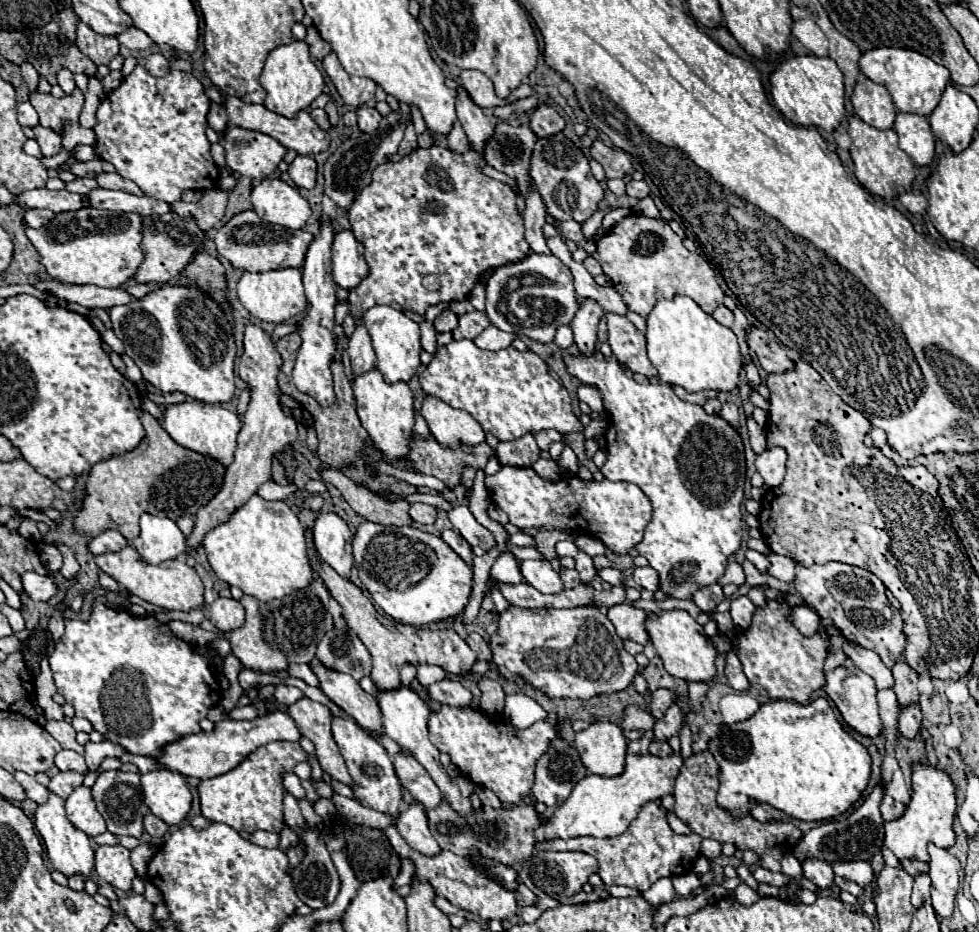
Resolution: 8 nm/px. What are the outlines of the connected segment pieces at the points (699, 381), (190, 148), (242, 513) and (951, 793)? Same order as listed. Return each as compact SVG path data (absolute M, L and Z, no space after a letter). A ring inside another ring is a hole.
M673 297L659 301L647 317L647 353L659 371L659 381L679 385L689 393L713 389L733 391L739 387L741 353L729 327L717 323L693 299Z
M137 63L133 73L123 79L121 87L111 91L97 109L97 125L93 127L97 133L95 153L113 163L121 177L137 183L145 195L161 201L181 201L181 193L187 189L215 189L219 185L219 167L211 159L209 141L205 137L209 105L211 101L205 95L205 87L191 73L171 69L167 77L151 77L147 69Z
M253 495L233 517L205 535L203 547L215 575L239 587L259 601L281 599L313 581L313 569L307 559L305 529L297 515L283 501L265 501Z
M913 765L913 795L911 803L903 817L885 823L885 845L893 851L897 859L919 859L929 861L927 845L935 843L937 847L951 847L955 843L953 817L955 817L955 787L951 779L935 769L925 765Z

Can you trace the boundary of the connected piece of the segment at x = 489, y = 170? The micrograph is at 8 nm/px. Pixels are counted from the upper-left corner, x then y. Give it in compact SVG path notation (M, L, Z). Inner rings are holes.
M482 163L480 168L484 174L510 185L514 189L517 196L520 194L516 182L506 174L495 170L494 168L487 165L486 163Z

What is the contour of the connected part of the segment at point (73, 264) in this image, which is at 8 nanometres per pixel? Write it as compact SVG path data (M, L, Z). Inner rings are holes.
M79 209L57 213L55 219L39 229L25 229L39 253L49 277L63 285L121 287L133 277L141 263L141 217L137 213L117 213L103 209Z

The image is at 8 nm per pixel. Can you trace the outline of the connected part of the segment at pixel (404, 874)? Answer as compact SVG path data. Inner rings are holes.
M403 859L403 867L401 867L401 873L399 877L395 879L395 885L409 885L413 881L413 863L411 861L405 861Z

